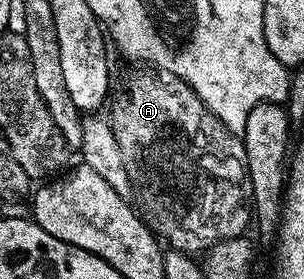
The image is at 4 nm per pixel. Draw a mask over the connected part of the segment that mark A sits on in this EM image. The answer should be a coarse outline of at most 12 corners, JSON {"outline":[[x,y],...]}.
{"outline":[[171,74],[112,132],[139,214],[202,253],[253,222],[243,142]]}

